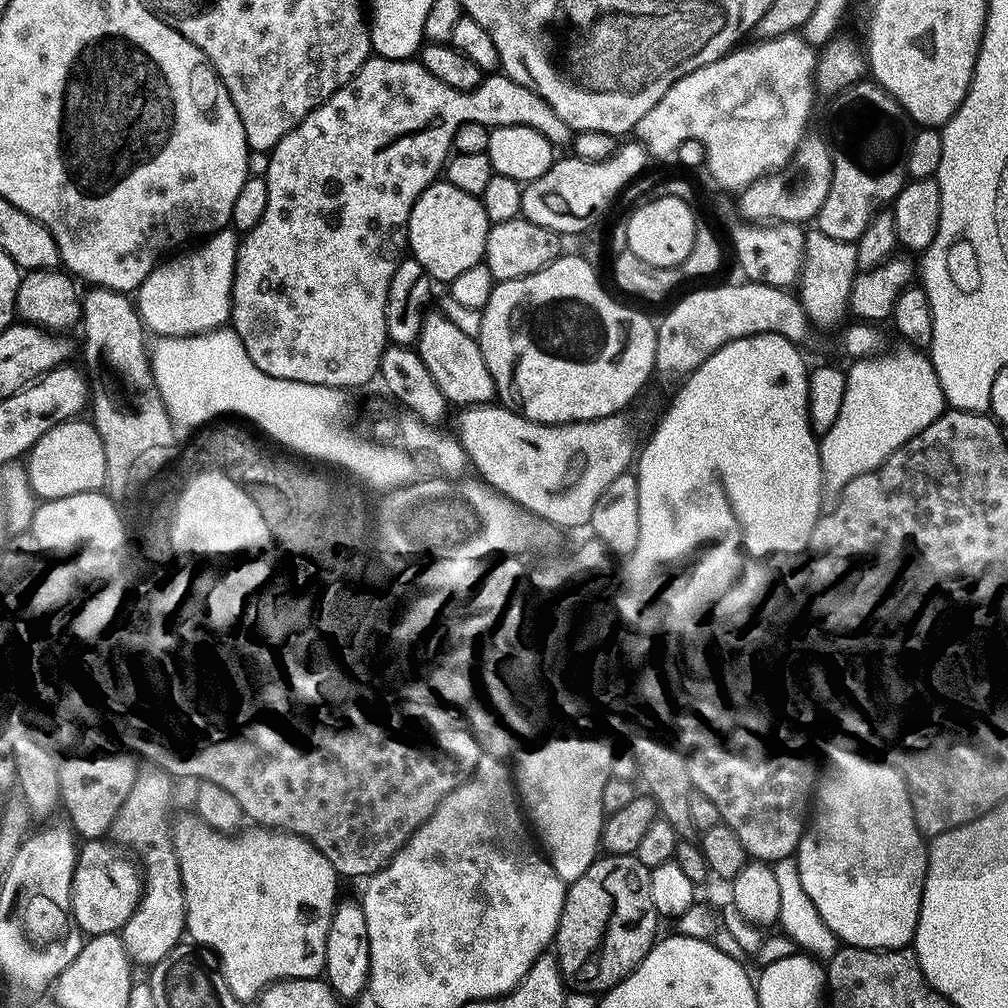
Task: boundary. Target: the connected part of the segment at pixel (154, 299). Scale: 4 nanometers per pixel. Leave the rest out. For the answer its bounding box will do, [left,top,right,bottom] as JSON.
[134,230,238,338]

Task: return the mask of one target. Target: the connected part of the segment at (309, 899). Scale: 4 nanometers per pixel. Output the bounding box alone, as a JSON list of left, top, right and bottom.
[170,814,338,1002]

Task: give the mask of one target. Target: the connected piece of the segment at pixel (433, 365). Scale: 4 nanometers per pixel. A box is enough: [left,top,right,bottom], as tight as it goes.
[418,310,497,405]

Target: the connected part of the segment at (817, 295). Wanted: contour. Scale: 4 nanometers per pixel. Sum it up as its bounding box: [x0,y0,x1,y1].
[798,230,857,329]

